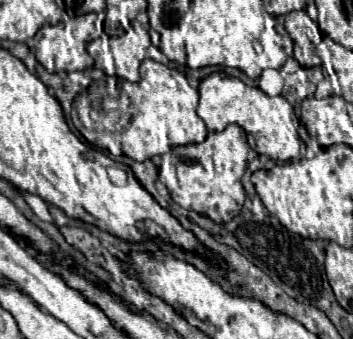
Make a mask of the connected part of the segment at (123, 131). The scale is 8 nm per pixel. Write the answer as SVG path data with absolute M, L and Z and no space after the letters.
M146 58L140 64L140 76L142 80L132 84L116 76L109 76L102 84L90 84L86 90L82 90L72 108L72 120L78 132L96 148L107 150L113 156L126 154L128 158L136 162L150 160L152 156L162 156L170 152L174 146L184 146L184 144L196 144L206 138L206 124L202 118L196 114L198 106L198 90L194 90L186 76L180 74L178 70L170 70L168 66L154 62Z

